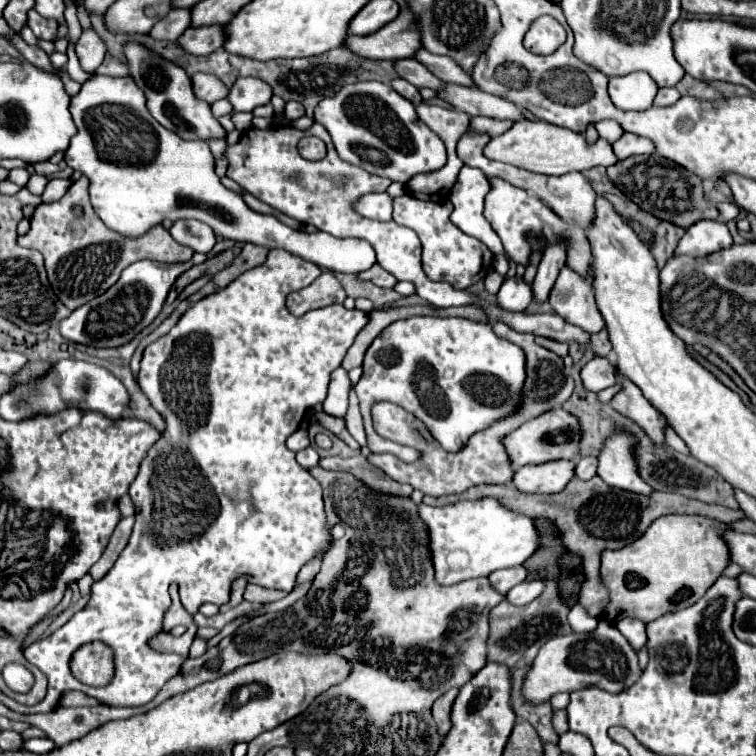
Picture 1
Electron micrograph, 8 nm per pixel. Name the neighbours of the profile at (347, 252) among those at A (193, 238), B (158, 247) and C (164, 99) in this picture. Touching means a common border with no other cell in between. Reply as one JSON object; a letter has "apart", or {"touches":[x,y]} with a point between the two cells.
{"A":{"touches":[200,221]},"B":{"touches":[105,223]},"C":{"touches":[157,120]}}

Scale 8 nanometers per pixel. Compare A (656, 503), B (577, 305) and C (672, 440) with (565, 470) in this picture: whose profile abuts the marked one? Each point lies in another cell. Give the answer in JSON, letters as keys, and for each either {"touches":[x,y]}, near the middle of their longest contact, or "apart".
{"A":{"touches":[539,493]},"B":"apart","C":"apart"}

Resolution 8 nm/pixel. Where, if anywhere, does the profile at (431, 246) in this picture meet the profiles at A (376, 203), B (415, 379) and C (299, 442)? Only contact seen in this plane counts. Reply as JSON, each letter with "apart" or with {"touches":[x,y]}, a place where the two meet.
{"A":{"touches":[392,208]},"B":"apart","C":"apart"}

